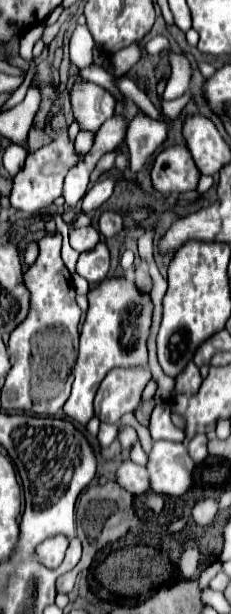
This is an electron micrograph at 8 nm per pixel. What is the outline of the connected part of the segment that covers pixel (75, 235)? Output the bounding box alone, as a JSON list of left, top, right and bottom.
[70,225,100,253]

